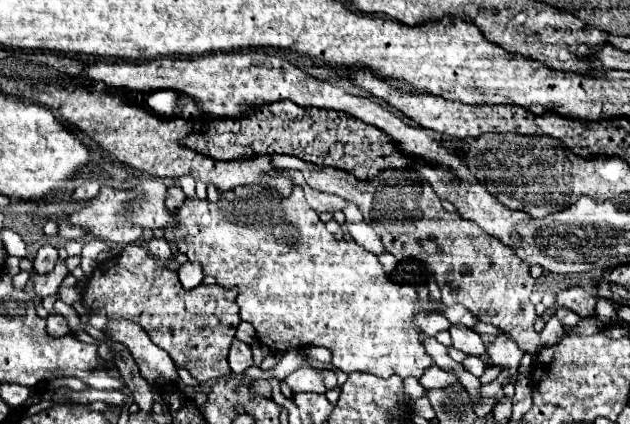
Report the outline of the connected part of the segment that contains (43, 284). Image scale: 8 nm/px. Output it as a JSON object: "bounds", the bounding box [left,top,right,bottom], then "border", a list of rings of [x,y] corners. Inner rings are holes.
{"bounds":[35,259,69,297],"border":[[[63,259],[57,261],[57,265],[55,265],[55,269],[51,273],[47,273],[47,275],[37,275],[35,273],[35,293],[39,297],[57,295],[57,291],[61,287],[63,279],[67,277],[67,273],[69,273],[69,269],[67,269],[67,263]]]}

